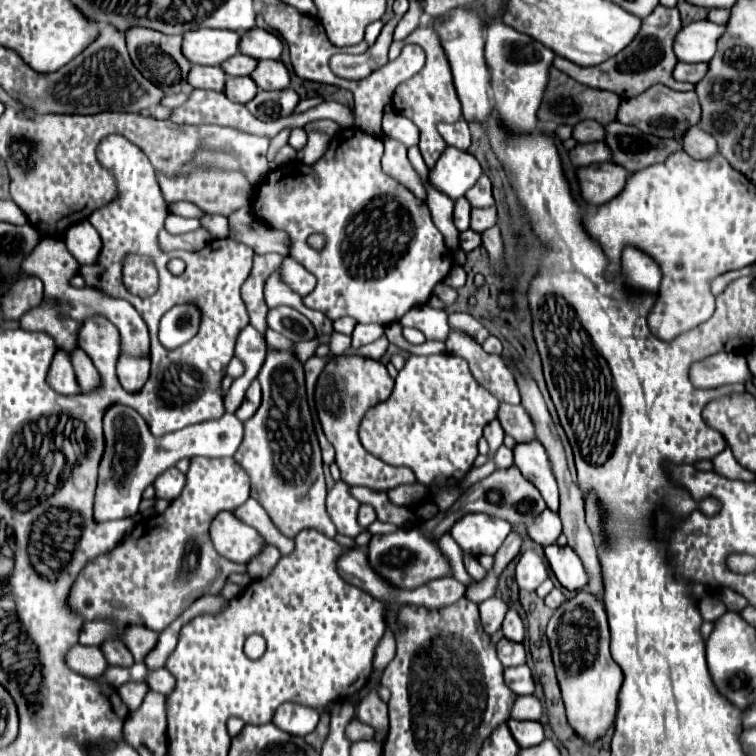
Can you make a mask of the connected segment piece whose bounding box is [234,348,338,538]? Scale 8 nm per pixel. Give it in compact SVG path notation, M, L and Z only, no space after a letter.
M294 348L286 350L268 350L266 362L258 374L258 382L262 386L262 404L258 412L244 422L244 440L240 444L240 450L236 452L234 460L248 472L252 480L252 498L258 500L276 528L288 536L294 538L304 528L314 528L328 538L336 538L336 526L328 518L326 512L326 482L322 472L322 456L320 456L320 444L314 432L312 414L306 402L306 382L304 382L304 364L294 354Z

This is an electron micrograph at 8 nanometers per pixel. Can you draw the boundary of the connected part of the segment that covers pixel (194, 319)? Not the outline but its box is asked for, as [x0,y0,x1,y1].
[160,304,202,350]

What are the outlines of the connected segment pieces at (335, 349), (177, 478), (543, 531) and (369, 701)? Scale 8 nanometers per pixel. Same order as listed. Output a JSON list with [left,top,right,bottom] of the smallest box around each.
[[328,332,352,354],[154,468,186,500],[528,508,562,546],[356,688,388,728]]

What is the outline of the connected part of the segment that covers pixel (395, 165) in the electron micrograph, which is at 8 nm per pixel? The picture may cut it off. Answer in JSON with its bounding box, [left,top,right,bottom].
[382,136,426,198]

